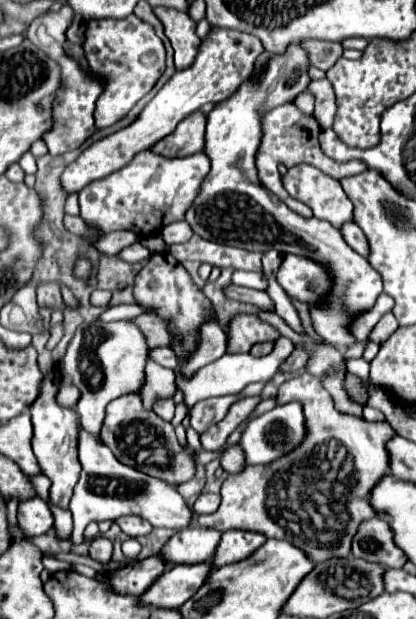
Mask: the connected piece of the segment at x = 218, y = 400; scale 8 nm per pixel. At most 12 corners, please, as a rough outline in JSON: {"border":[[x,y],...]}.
{"border":[[245,393],[199,401],[191,411],[197,433],[225,417]]}

